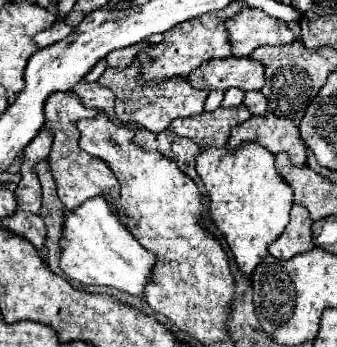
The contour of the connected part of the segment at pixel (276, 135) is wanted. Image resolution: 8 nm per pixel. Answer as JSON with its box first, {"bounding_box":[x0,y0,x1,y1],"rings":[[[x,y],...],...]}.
{"bounding_box":[227,113,307,165],"rings":[[[273,113],[249,117],[245,123],[237,125],[231,131],[227,145],[231,149],[235,149],[245,141],[255,141],[255,143],[271,149],[271,153],[285,151],[285,153],[289,153],[289,157],[295,165],[303,165],[307,159],[307,147],[299,135],[299,129],[287,117],[277,117]]]}

